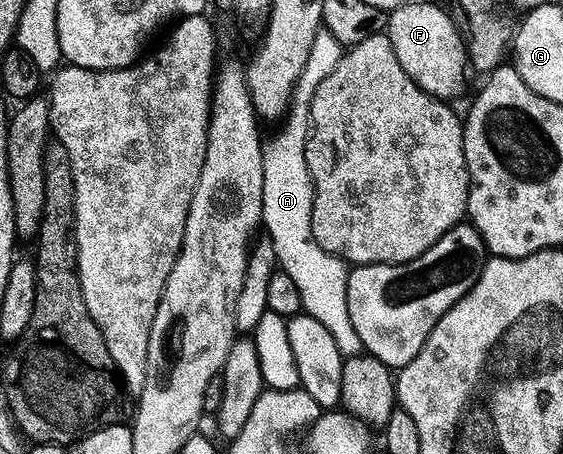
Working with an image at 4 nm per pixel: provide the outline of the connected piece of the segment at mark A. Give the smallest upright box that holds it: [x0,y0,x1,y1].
[261,28,363,357]

